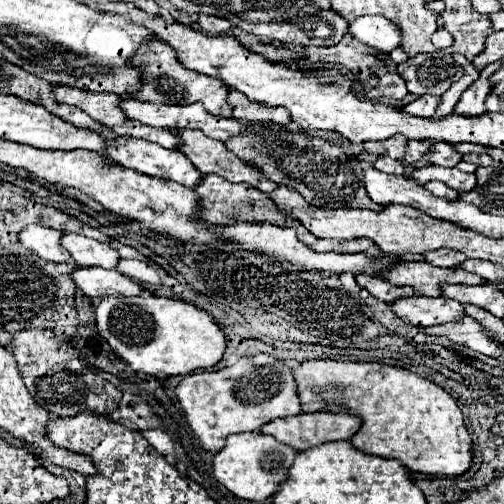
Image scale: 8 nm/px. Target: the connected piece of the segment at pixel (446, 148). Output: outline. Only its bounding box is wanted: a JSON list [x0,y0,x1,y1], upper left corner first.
[430,142,460,166]

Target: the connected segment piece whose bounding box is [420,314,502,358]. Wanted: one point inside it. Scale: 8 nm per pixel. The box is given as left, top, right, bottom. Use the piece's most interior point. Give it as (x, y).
(465, 332)

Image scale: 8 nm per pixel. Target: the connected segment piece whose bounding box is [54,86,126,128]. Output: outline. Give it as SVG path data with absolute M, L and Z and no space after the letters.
M54 86L54 98L56 102L64 102L64 104L84 110L90 118L110 128L126 120L124 112L118 108L118 100L122 100L120 96L82 92L76 88L66 88L66 86Z

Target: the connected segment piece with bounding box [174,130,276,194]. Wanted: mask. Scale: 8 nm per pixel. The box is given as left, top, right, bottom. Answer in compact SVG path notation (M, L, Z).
M174 130L178 136L178 150L190 158L190 162L202 174L218 174L228 182L244 182L260 192L272 192L274 182L266 180L256 168L242 164L220 140L212 140L202 132L194 130Z

